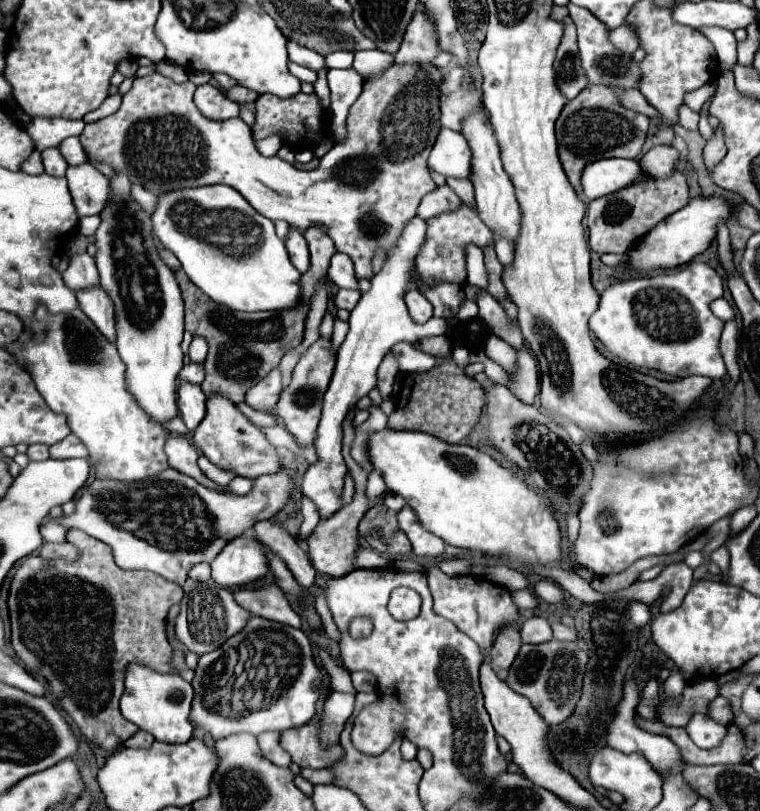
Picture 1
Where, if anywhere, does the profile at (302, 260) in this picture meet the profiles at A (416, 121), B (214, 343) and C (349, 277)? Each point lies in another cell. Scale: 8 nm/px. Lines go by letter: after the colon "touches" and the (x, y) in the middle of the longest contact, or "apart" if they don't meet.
A: touches (296, 229)
B: touches (308, 252)
C: apart

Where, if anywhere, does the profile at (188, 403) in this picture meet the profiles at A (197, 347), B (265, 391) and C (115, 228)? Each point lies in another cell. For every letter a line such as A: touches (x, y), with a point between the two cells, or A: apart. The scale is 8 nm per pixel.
A: apart
B: apart
C: touches (176, 398)

